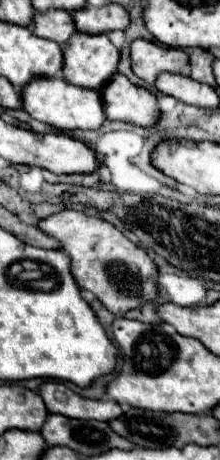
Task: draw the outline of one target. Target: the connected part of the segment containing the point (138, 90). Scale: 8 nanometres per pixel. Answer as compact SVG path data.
M125 75L111 77L101 89L103 109L107 119L127 121L141 127L151 127L159 121L157 97L133 83Z

